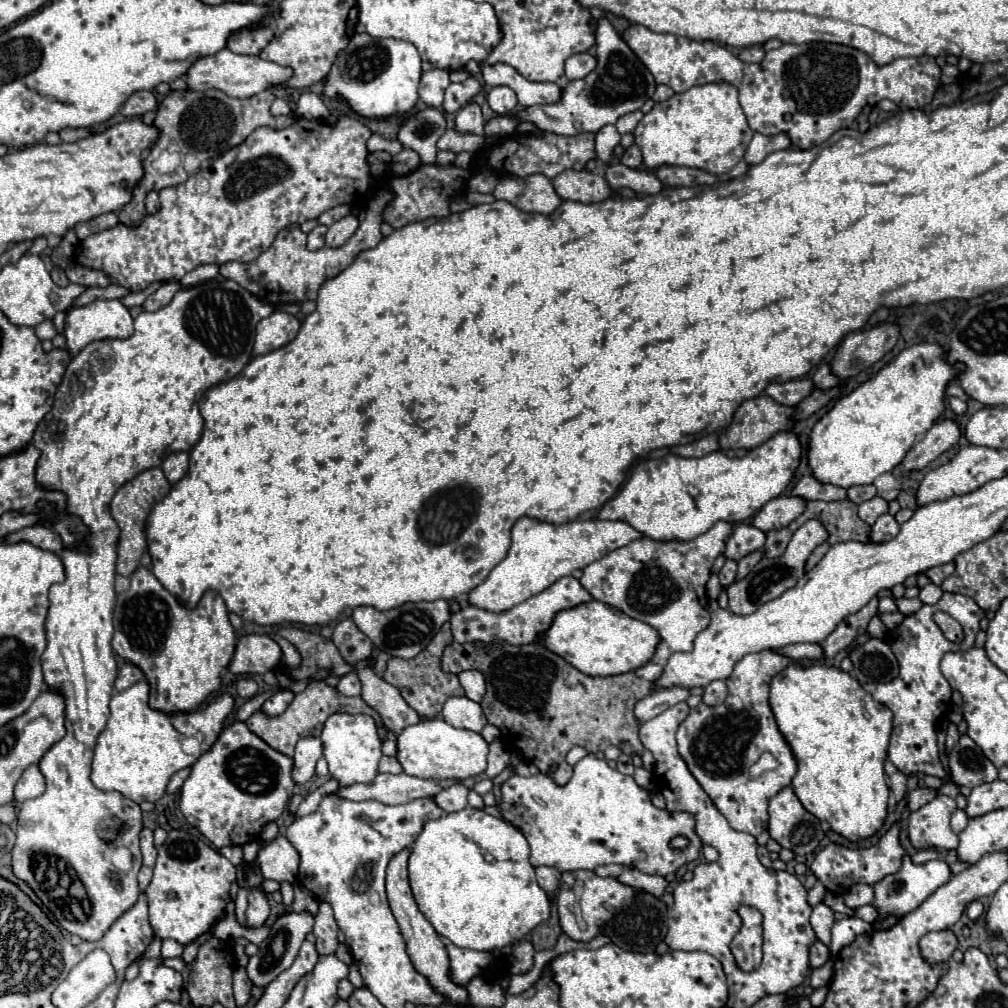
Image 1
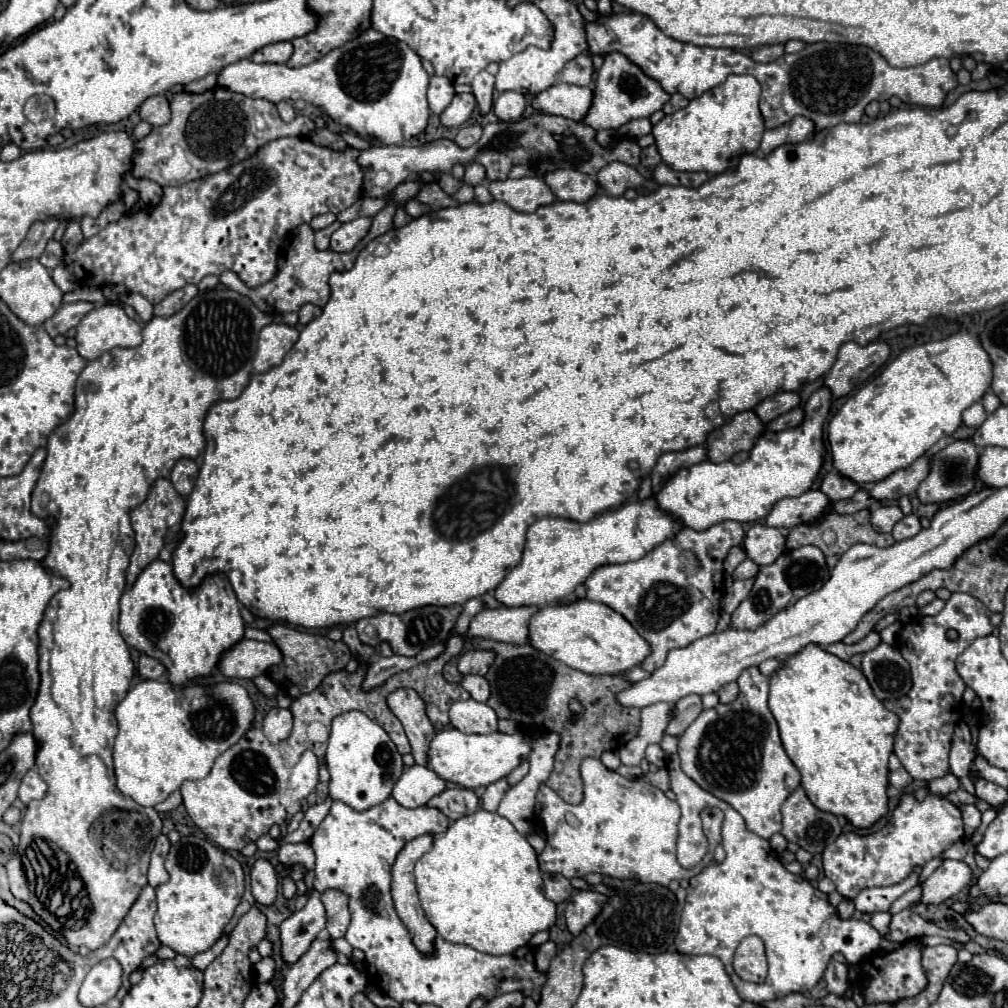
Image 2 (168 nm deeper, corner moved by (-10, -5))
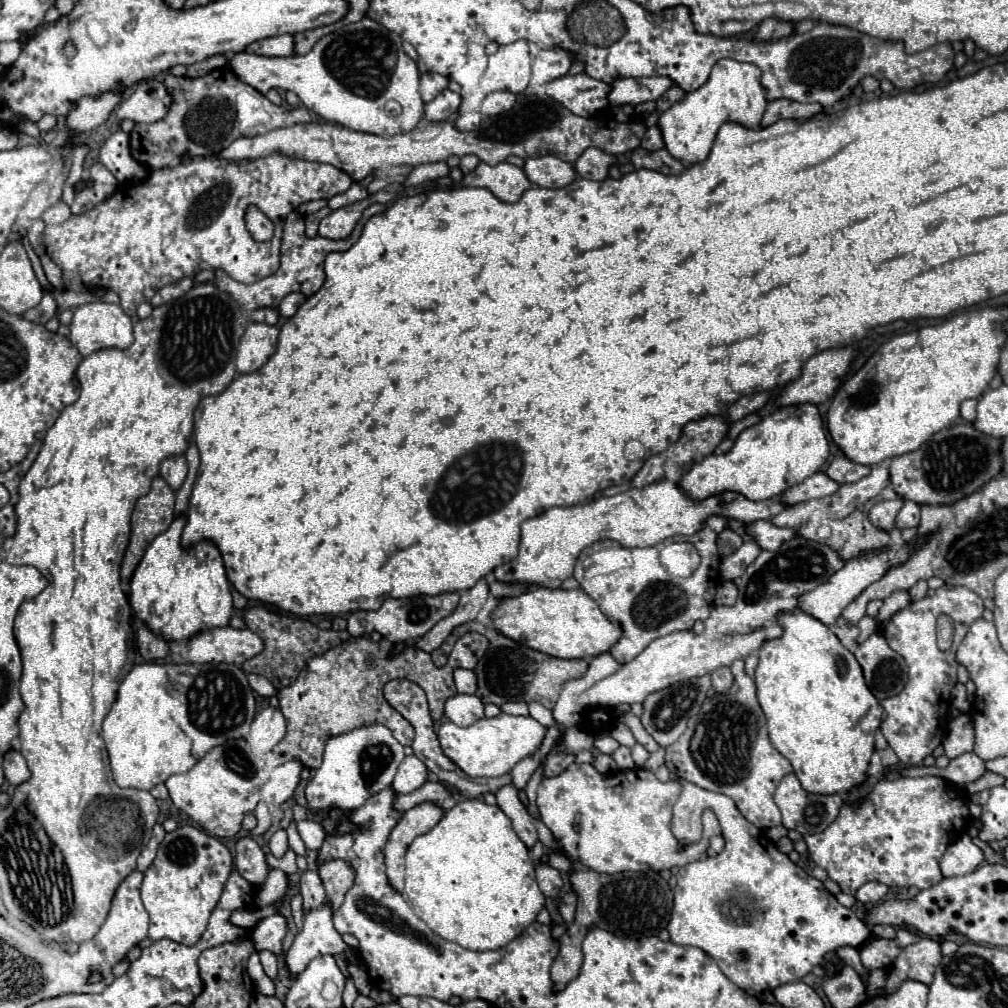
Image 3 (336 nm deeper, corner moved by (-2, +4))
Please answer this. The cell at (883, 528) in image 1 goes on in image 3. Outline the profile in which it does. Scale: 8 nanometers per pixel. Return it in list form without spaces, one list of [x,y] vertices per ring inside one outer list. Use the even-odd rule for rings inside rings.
[[[904,502],[904,508],[900,510],[898,518],[896,518],[896,528],[904,530],[904,528],[914,528],[920,522],[920,506],[916,502]]]

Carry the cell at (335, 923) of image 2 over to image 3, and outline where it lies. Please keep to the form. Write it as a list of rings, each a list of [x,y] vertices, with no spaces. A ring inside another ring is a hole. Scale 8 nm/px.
[[[338,858],[330,862],[322,862],[318,872],[326,888],[326,900],[334,910],[338,910],[340,904],[344,902],[346,892],[354,884],[354,868],[350,866],[350,862]]]

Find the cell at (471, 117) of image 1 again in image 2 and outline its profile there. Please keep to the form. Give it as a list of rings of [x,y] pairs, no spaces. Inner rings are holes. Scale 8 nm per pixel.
[[[480,71],[472,81],[472,93],[478,101],[478,111],[482,117],[488,115],[492,107],[492,91],[494,91],[494,77],[486,71]]]

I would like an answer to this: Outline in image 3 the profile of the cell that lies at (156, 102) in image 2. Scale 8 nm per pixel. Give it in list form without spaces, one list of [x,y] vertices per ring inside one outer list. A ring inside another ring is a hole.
[[[148,78],[142,80],[134,92],[118,106],[116,116],[120,120],[132,120],[132,122],[158,122],[162,120],[168,110],[170,110],[172,98],[170,92],[166,90],[166,86],[156,80],[156,78]]]

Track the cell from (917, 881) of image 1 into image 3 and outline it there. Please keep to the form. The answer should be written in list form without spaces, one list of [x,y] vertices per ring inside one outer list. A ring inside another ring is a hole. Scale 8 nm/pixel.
[[[964,834],[950,844],[944,858],[940,860],[940,868],[944,876],[962,876],[974,872],[982,860],[984,852],[972,842],[972,836]]]

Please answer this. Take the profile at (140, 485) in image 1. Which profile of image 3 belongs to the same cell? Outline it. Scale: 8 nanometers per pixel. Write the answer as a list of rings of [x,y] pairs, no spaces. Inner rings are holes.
[[[156,476],[152,480],[152,490],[142,496],[136,506],[134,506],[134,514],[132,514],[132,534],[130,534],[130,544],[128,544],[128,550],[124,554],[124,560],[122,560],[122,570],[120,570],[120,576],[122,576],[122,586],[124,590],[128,590],[128,584],[130,584],[130,578],[132,578],[132,572],[134,568],[138,566],[138,562],[142,560],[142,554],[146,552],[148,544],[160,536],[162,532],[168,530],[168,526],[172,524],[174,520],[174,490],[166,484],[164,478]]]

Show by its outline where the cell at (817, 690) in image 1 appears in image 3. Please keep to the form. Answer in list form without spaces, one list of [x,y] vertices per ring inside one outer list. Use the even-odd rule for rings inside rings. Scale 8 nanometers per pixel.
[[[782,612],[778,614],[778,624],[784,634],[760,646],[760,662],[754,676],[756,696],[766,714],[770,740],[774,748],[790,760],[804,790],[814,794],[846,792],[866,778],[866,768],[874,752],[874,734],[880,728],[884,710],[868,690],[854,654],[842,646],[826,624],[806,612]]]

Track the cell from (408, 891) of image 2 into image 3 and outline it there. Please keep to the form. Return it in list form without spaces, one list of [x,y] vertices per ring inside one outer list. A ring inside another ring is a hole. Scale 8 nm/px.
[[[420,802],[414,808],[402,812],[400,820],[392,828],[384,848],[384,858],[386,858],[388,880],[398,892],[402,892],[404,888],[404,854],[410,842],[416,836],[426,834],[430,828],[434,828],[440,822],[442,814],[444,810],[438,804]]]

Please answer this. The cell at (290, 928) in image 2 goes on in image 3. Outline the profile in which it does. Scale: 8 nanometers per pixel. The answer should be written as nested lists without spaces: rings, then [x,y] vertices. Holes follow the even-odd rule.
[[[306,870],[302,874],[302,878],[300,878],[300,894],[304,898],[304,910],[318,908],[326,900],[324,884],[322,884],[316,870]]]

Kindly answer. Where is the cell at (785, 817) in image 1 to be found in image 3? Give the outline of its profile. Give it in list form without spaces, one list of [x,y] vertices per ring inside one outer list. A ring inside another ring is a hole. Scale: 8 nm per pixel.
[[[786,774],[780,780],[774,794],[774,802],[782,812],[782,824],[788,830],[798,830],[804,836],[822,832],[826,826],[830,826],[830,822],[834,822],[834,818],[838,816],[838,810],[842,808],[842,798],[838,794],[810,794],[800,786],[794,774]]]

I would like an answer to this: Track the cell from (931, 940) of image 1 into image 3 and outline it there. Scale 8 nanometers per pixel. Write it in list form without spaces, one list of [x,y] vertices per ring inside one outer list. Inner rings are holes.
[[[922,938],[916,944],[902,948],[898,958],[888,968],[888,980],[884,984],[884,990],[888,994],[896,992],[898,986],[908,978],[930,984],[940,960],[942,960],[940,942],[932,938]]]

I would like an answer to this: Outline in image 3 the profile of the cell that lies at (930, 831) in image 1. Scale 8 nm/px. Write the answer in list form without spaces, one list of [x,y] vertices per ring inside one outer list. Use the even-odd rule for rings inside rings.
[[[940,776],[880,780],[872,788],[872,792],[860,800],[860,804],[856,806],[844,804],[840,808],[838,818],[824,832],[804,836],[804,840],[808,844],[808,852],[812,860],[816,862],[816,866],[824,868],[830,880],[834,880],[846,894],[856,894],[856,890],[862,884],[872,880],[882,882],[890,888],[916,886],[924,890],[942,880],[940,858],[952,840],[954,820],[960,820],[960,818],[970,818],[968,804],[964,796],[960,796],[956,786],[952,786]]]

